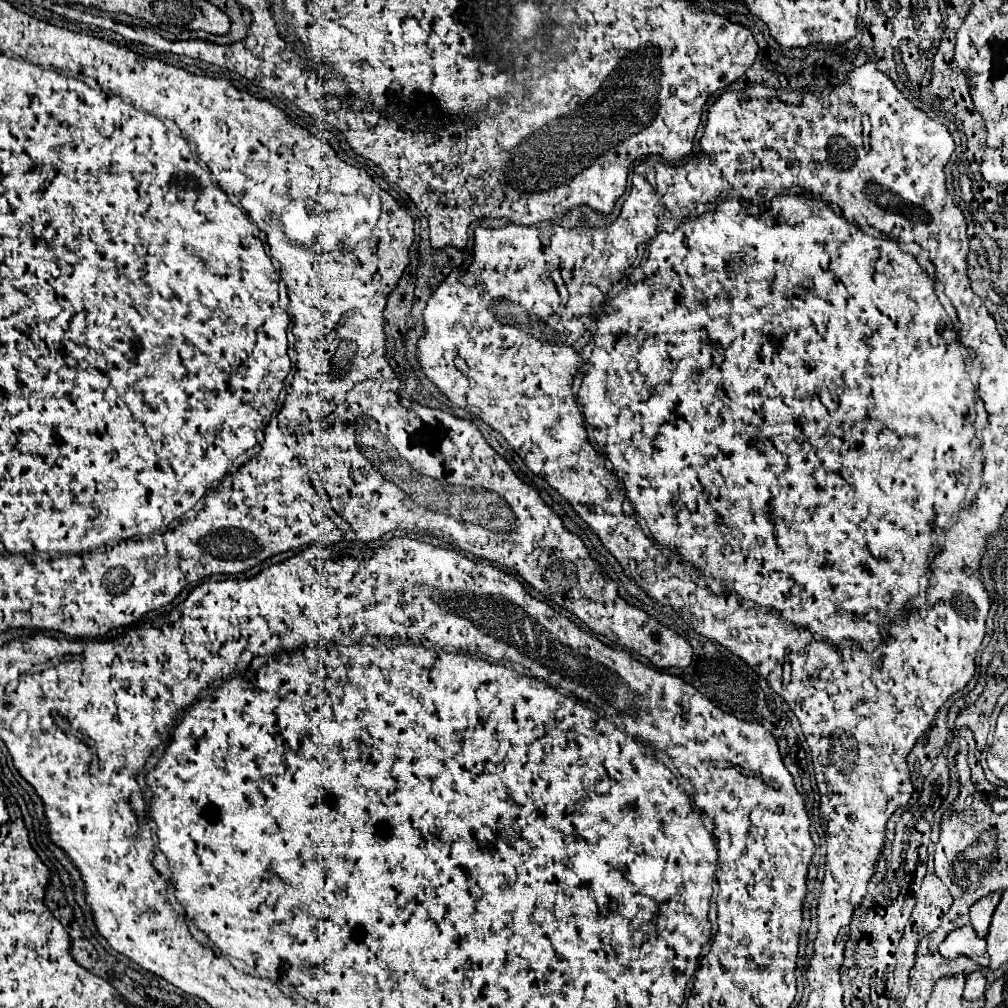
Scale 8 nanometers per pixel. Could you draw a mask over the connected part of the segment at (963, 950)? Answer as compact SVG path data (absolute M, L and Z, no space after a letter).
M970 924L950 932L946 940L940 944L940 954L944 958L956 958L956 956L970 956L980 966L990 964L990 956L986 952L986 938L978 936Z

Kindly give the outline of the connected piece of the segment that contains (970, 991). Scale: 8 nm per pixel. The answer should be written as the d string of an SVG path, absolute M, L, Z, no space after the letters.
M976 970L976 972L966 976L966 988L964 988L964 998L966 1000L980 1000L980 998L984 998L986 990L988 990L988 980L986 980L984 972Z

